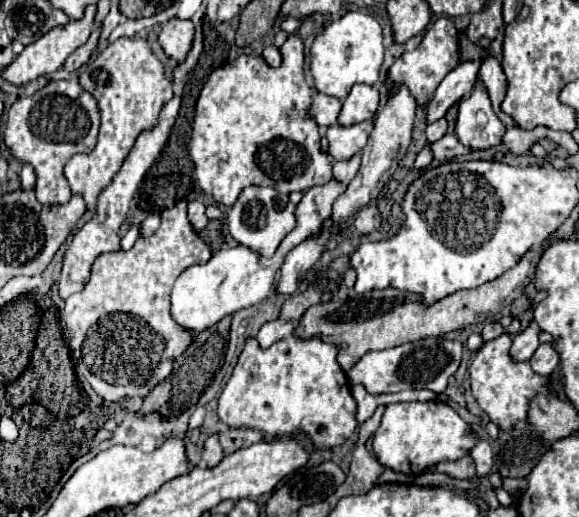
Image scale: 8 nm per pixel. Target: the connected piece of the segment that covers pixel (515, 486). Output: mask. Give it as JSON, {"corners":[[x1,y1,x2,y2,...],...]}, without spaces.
{"corners":[[504,478,502,480,502,488,510,494,520,494,528,488,527,478]]}

